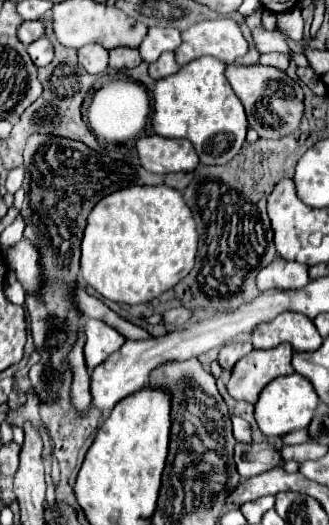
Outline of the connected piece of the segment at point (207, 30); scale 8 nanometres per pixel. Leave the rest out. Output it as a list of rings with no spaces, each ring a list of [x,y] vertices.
[[[227,17],[201,21],[183,31],[181,39],[183,43],[175,49],[175,61],[179,65],[187,65],[201,55],[211,55],[229,65],[235,63],[237,57],[243,57],[249,47],[239,31],[239,25]]]

